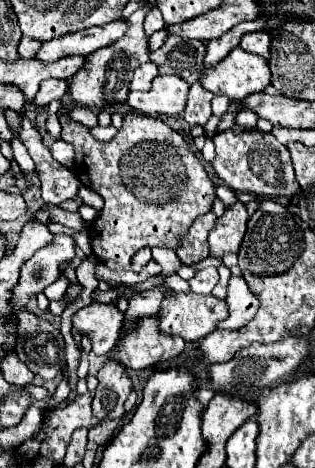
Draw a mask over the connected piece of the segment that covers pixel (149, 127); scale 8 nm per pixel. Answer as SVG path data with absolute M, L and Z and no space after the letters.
M58 109L58 119L62 127L62 139L74 147L74 165L78 179L104 199L100 217L92 223L88 235L92 243L92 253L110 269L128 271L132 257L142 247L176 249L178 239L184 237L184 231L188 231L188 225L196 217L212 209L216 197L214 183L206 175L200 159L190 151L184 137L172 131L164 121L140 113L126 115L122 129L116 133L112 141L96 141L88 127L72 121L70 109Z

